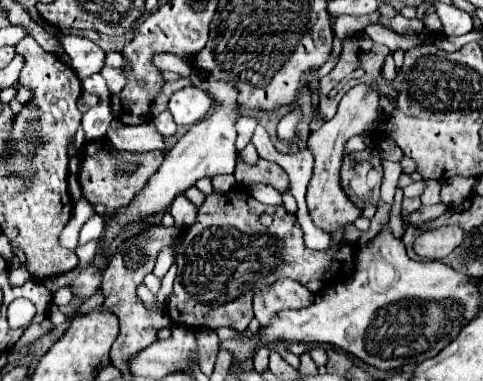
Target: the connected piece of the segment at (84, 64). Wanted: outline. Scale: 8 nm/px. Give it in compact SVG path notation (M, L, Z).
M57 32L57 36L61 38L61 46L69 54L71 66L81 80L85 80L93 74L99 74L103 70L105 50L101 50L95 42L91 42L85 36L63 34L63 32Z

